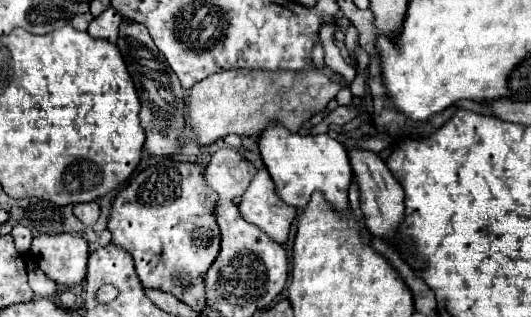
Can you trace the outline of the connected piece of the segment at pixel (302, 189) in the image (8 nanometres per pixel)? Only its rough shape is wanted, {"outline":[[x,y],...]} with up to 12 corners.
{"outline":[[280,122],[258,138],[278,196],[304,208],[314,190],[348,210],[352,168],[328,134]]}

